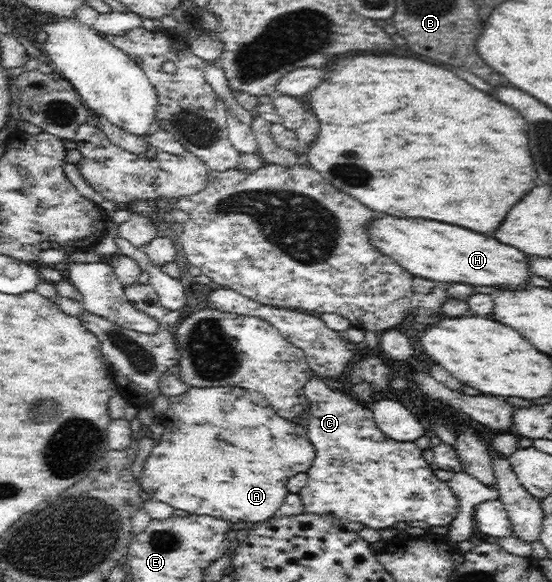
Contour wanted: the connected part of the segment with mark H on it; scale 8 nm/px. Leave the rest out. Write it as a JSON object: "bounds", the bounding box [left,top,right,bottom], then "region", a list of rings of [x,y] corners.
{"bounds":[368,215,531,290],"region":[[[386,215],[372,221],[368,229],[371,243],[414,277],[450,284],[490,285],[504,290],[526,288],[531,279],[530,261],[522,251],[464,227],[428,219],[398,219]]]}

